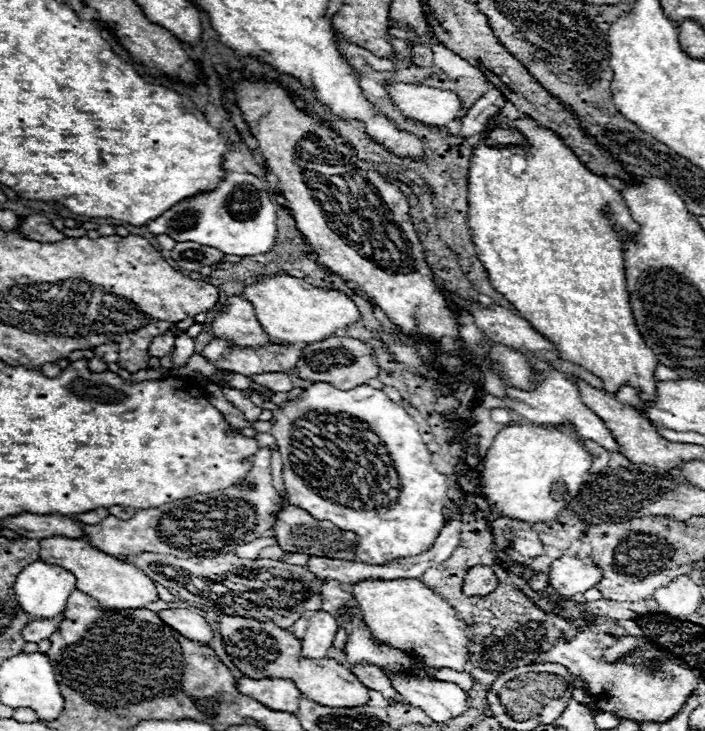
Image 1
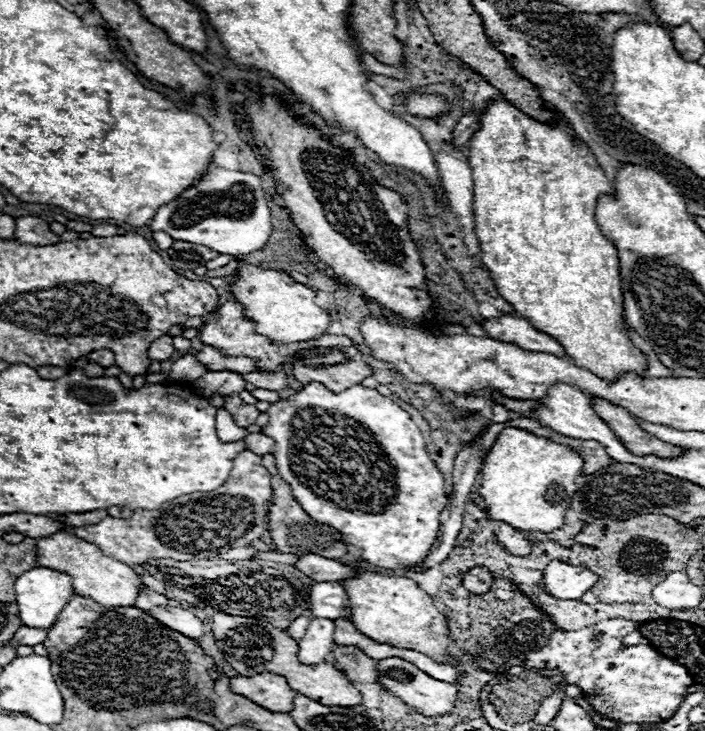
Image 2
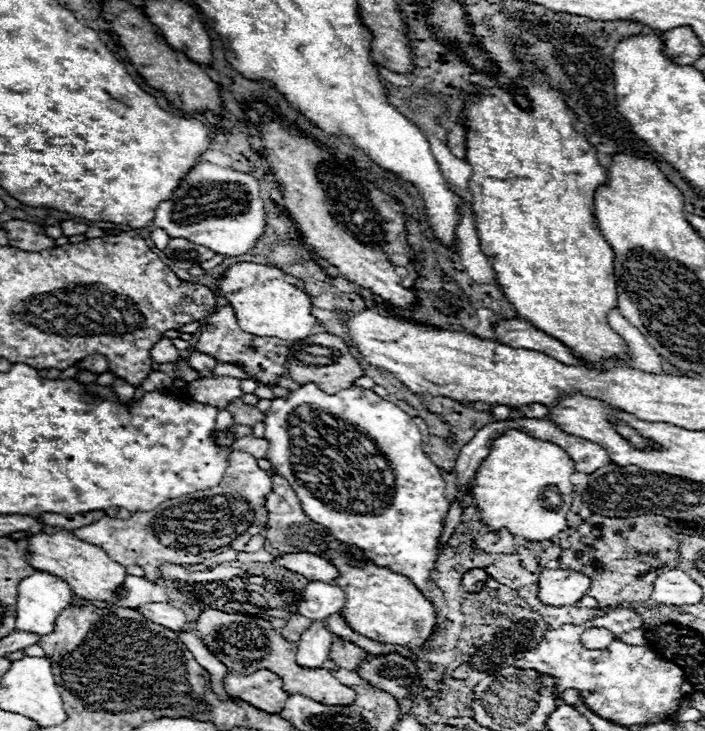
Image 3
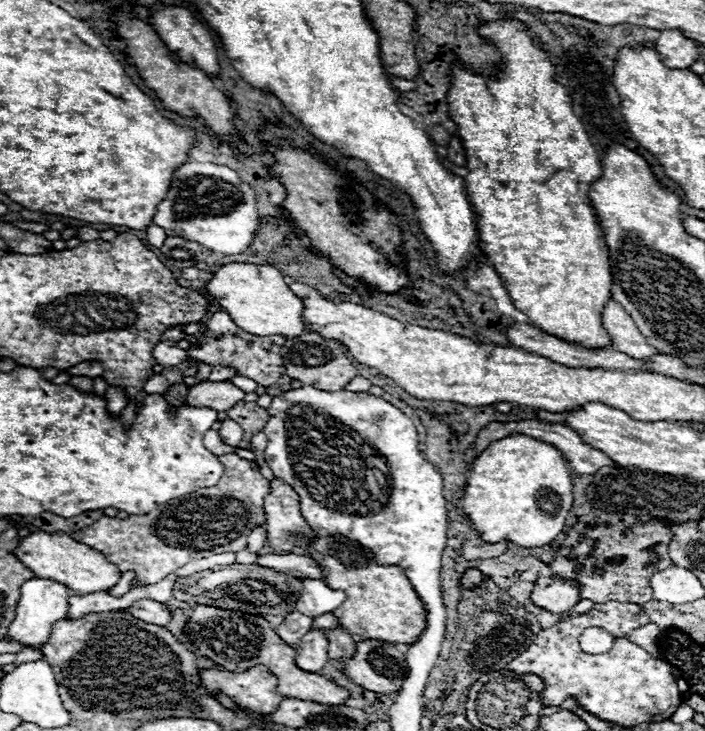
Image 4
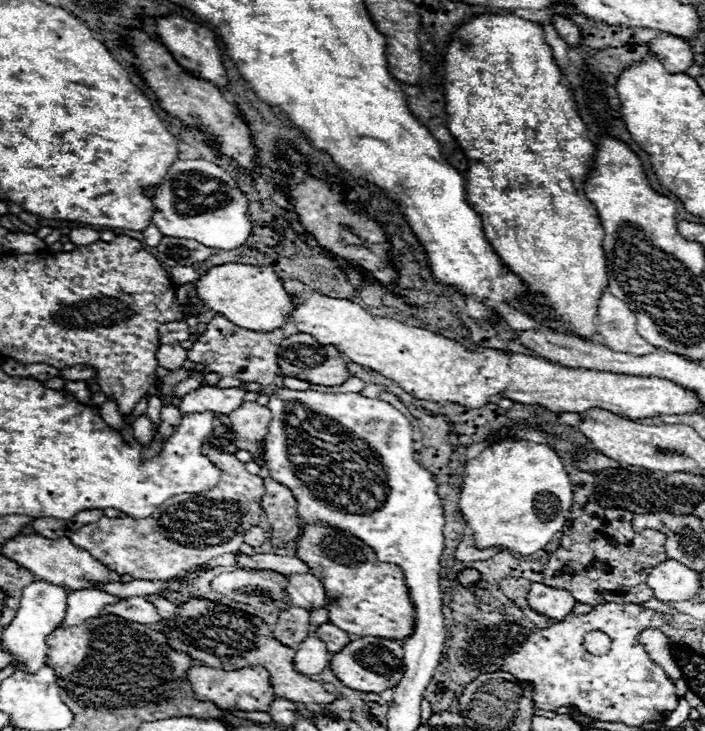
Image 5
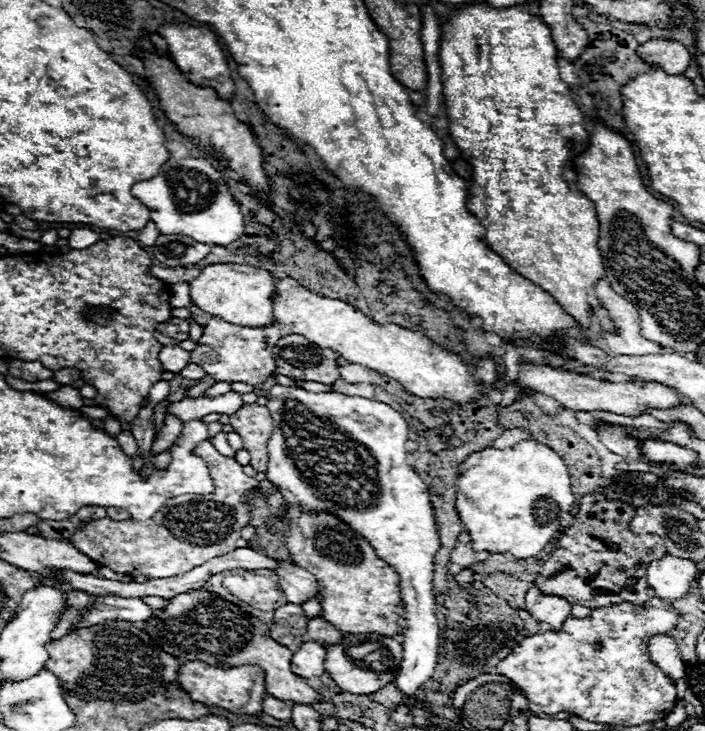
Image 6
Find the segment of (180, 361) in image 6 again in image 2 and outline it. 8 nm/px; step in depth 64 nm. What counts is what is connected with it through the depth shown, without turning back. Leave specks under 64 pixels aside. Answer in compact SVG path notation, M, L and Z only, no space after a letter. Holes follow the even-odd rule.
M162 336L162 338L158 338L158 340L154 340L152 344L150 344L150 350L148 350L148 356L152 358L152 360L158 360L158 362L162 362L162 360L170 360L172 356L174 356L174 346L172 346L172 336Z

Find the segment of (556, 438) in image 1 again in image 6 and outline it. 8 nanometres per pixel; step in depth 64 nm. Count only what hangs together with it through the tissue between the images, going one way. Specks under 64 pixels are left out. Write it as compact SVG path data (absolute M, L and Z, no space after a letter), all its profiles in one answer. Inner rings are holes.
M522 440L504 450L474 452L458 470L456 510L476 552L510 554L518 560L532 558L558 532L562 516L574 506L564 460L536 440Z

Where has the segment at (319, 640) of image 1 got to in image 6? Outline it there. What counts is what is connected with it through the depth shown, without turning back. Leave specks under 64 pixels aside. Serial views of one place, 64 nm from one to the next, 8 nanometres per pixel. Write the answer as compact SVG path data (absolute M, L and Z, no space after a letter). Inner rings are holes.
M306 642L300 646L298 652L294 652L292 656L292 670L294 674L302 676L302 678L320 678L326 670L324 670L324 658L326 658L326 650L322 648L322 644L318 642Z

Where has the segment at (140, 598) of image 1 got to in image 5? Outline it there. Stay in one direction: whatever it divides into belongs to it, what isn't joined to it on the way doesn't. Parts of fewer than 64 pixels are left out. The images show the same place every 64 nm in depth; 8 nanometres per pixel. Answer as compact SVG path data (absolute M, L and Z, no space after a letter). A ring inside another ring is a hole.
M16 534L8 542L4 542L2 556L18 562L20 566L24 566L32 574L36 574L40 580L46 580L46 582L52 582L58 586L66 586L70 590L92 588L92 582L116 582L116 580L120 580L120 576L114 570L100 564L96 558L90 558L90 554L86 550L80 550L68 538L50 540L50 538L44 538L38 534L32 534L32 536Z

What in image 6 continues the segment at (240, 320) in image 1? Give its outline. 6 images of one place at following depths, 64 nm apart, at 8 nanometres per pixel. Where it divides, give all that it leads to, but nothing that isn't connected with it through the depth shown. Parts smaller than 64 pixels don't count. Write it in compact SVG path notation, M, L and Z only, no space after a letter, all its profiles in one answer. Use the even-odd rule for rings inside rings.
M212 318L196 344L196 350L190 352L190 362L198 364L206 376L210 376L214 382L244 382L244 384L262 384L266 382L272 372L276 370L276 364L272 360L272 350L276 342L282 338L282 332L276 324L260 326L260 328L248 328L248 326L236 326L230 322L224 322L222 318Z

